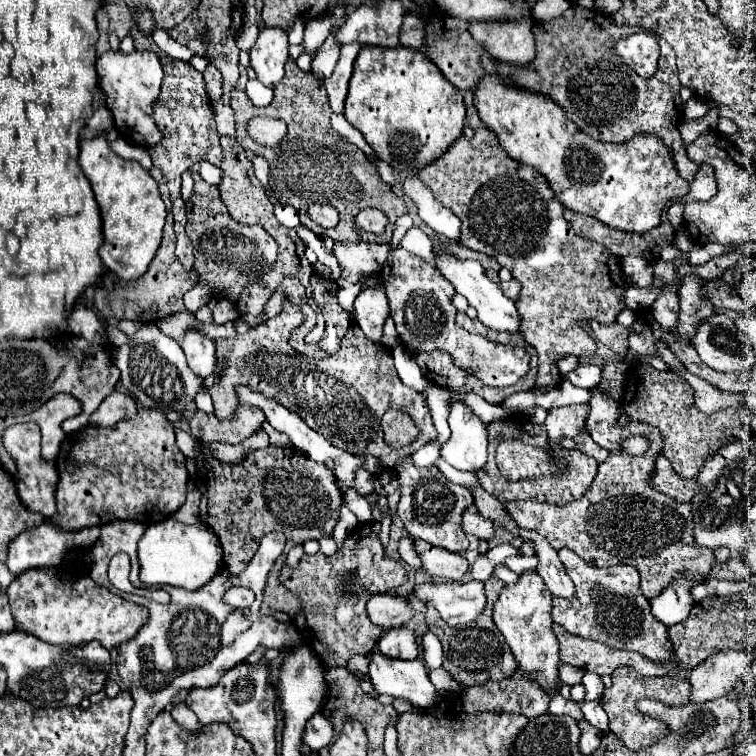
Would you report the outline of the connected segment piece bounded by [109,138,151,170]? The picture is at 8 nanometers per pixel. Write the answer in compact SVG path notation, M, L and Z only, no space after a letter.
M117 138L117 140L109 142L109 146L111 146L111 150L113 150L115 154L119 154L121 158L127 158L127 160L137 160L143 168L147 168L147 170L151 168L151 158L149 158L149 152L147 152L143 146L133 144L133 142L125 140L125 138Z

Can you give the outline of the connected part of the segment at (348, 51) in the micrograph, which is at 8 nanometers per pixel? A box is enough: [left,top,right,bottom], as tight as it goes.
[325,42,361,112]

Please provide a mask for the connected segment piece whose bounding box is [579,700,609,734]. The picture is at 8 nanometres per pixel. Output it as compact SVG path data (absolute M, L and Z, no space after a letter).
M583 700L583 702L579 704L579 708L581 708L581 712L583 712L585 720L587 720L591 726L599 728L603 734L609 734L607 714L603 712L603 708L601 708L601 704L599 704L599 702L589 702L589 700Z

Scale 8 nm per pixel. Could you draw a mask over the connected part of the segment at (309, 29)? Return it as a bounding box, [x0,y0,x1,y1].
[303,16,331,52]

